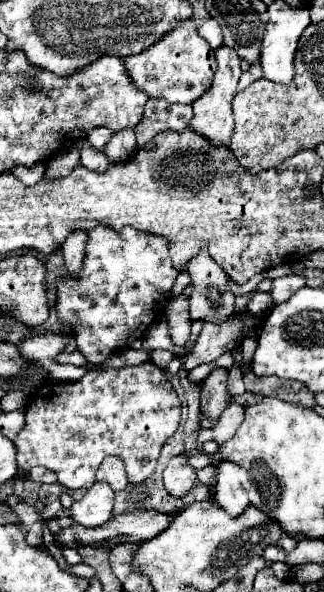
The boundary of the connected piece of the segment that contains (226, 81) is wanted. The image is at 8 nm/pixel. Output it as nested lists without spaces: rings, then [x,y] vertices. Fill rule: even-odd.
[[[220,46],[214,50],[216,54],[216,62],[218,62],[218,70],[214,74],[214,80],[210,84],[210,88],[196,100],[192,102],[192,108],[194,108],[194,116],[190,120],[190,126],[206,136],[208,140],[212,140],[214,144],[230,144],[230,134],[232,134],[232,128],[234,128],[234,118],[232,118],[232,98],[236,94],[236,84],[238,84],[238,78],[242,74],[240,70],[240,58],[238,54],[234,54],[234,50],[230,50],[230,46]]]

